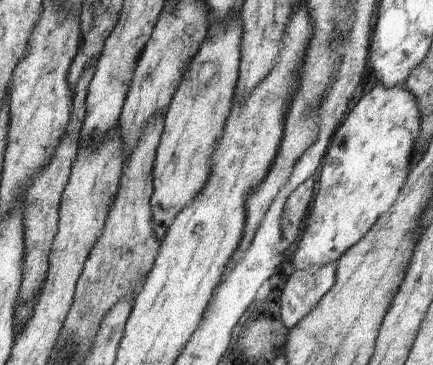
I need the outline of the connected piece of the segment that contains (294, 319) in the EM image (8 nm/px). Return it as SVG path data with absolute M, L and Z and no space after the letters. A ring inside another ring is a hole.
M335 263L307 266L291 273L280 287L281 326L291 328L315 308L318 300L333 286Z

